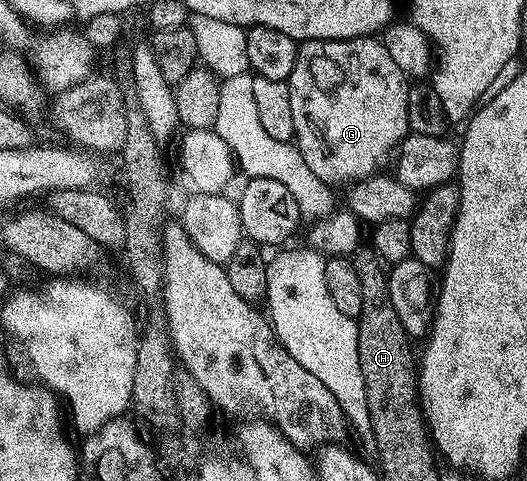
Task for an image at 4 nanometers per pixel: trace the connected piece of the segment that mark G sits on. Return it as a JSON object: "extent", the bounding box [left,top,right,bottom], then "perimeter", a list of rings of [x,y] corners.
{"extent":[288,36,410,182],"perimeter":[[[357,36],[351,40],[307,40],[298,44],[298,53],[294,59],[292,66],[292,74],[288,81],[290,85],[290,101],[292,102],[292,126],[294,127],[294,140],[296,147],[300,150],[300,154],[304,158],[304,162],[308,162],[308,166],[312,166],[312,174],[323,178],[331,178],[336,176],[337,180],[342,182],[353,182],[362,180],[365,176],[373,176],[379,171],[378,168],[386,160],[386,155],[393,153],[407,133],[410,132],[408,126],[408,90],[410,84],[406,73],[400,70],[400,66],[396,66],[396,62],[392,62],[388,50],[384,50],[381,39],[371,38],[368,36]]]}

